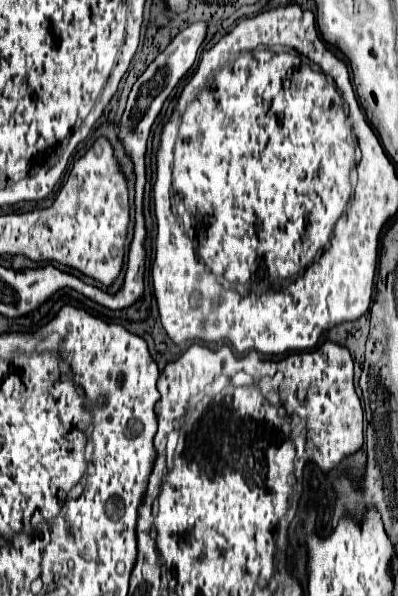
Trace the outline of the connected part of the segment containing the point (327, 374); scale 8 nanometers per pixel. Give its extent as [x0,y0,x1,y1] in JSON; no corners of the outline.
[281,341,363,473]

